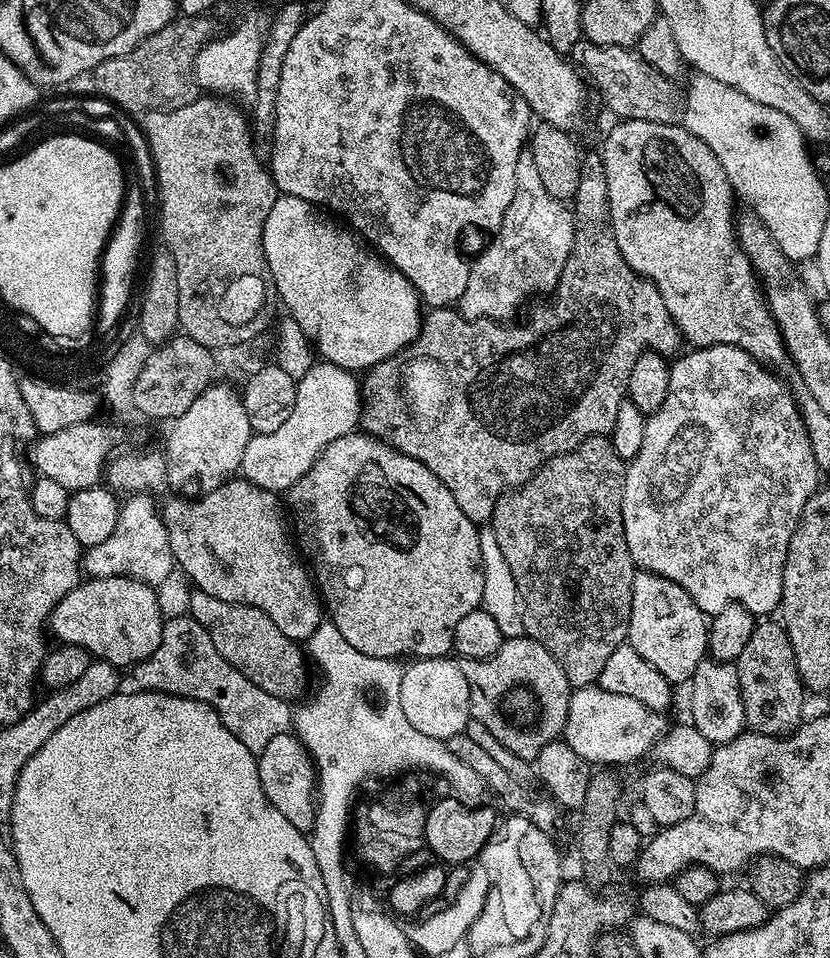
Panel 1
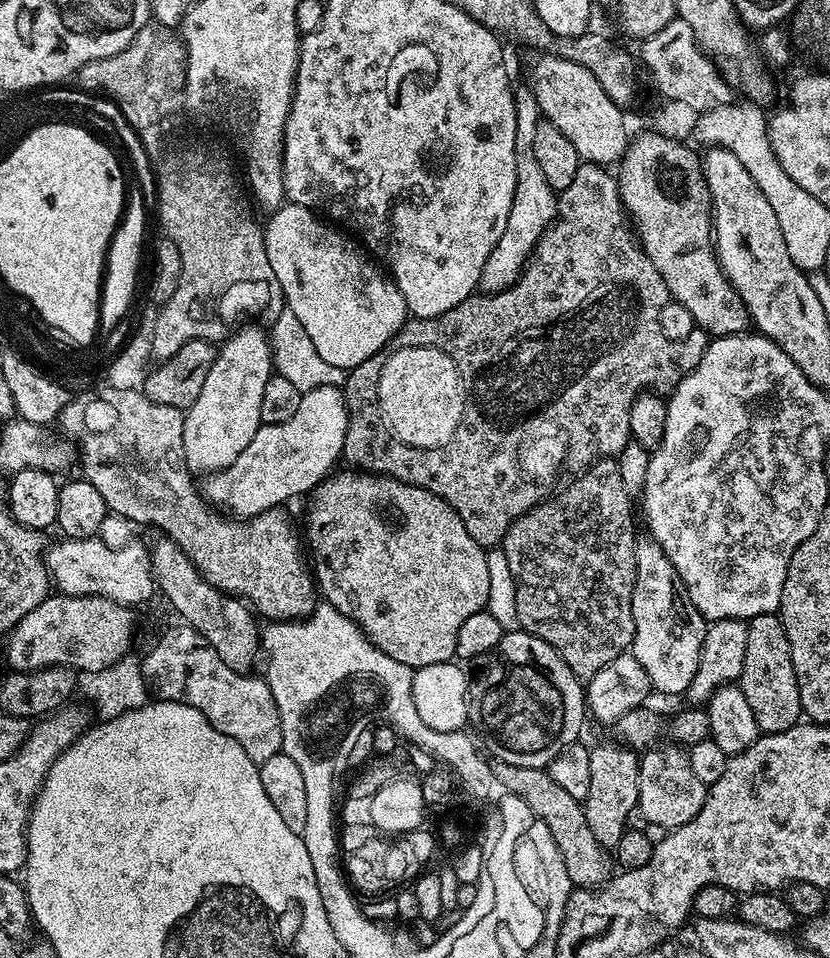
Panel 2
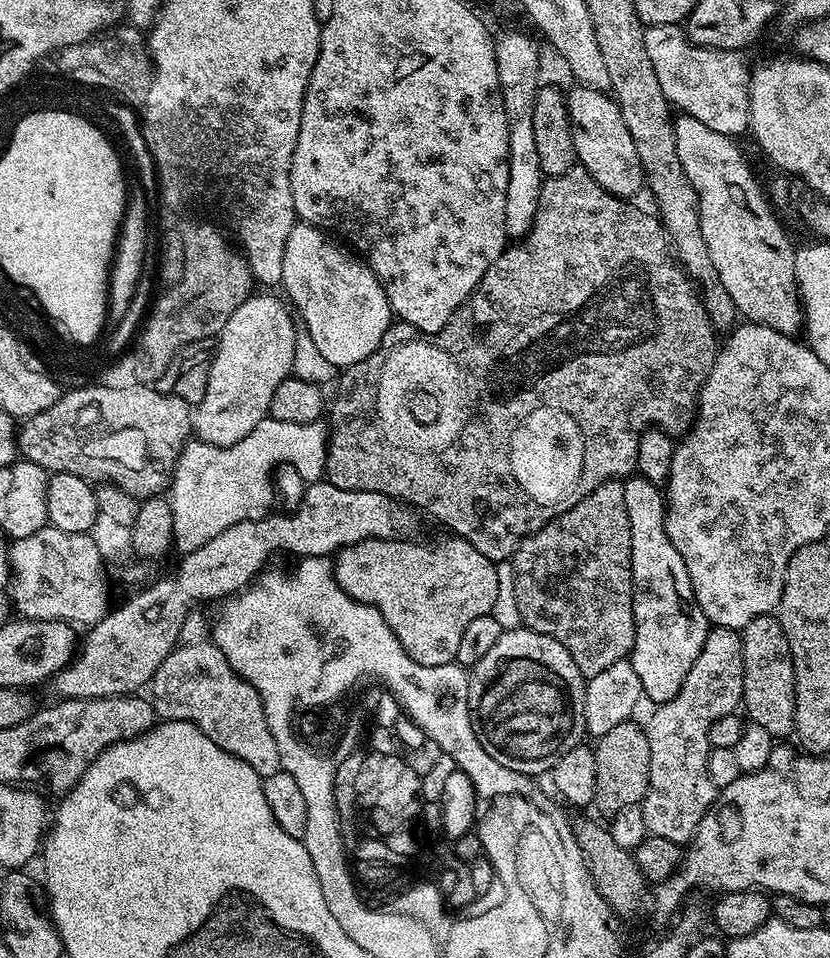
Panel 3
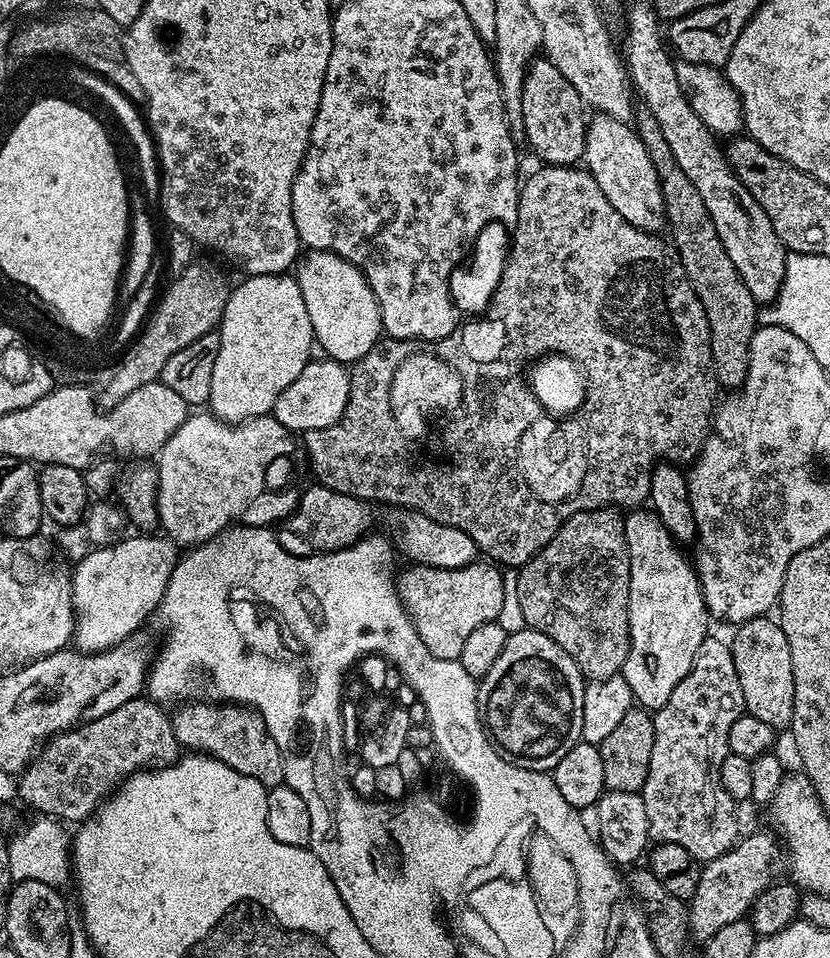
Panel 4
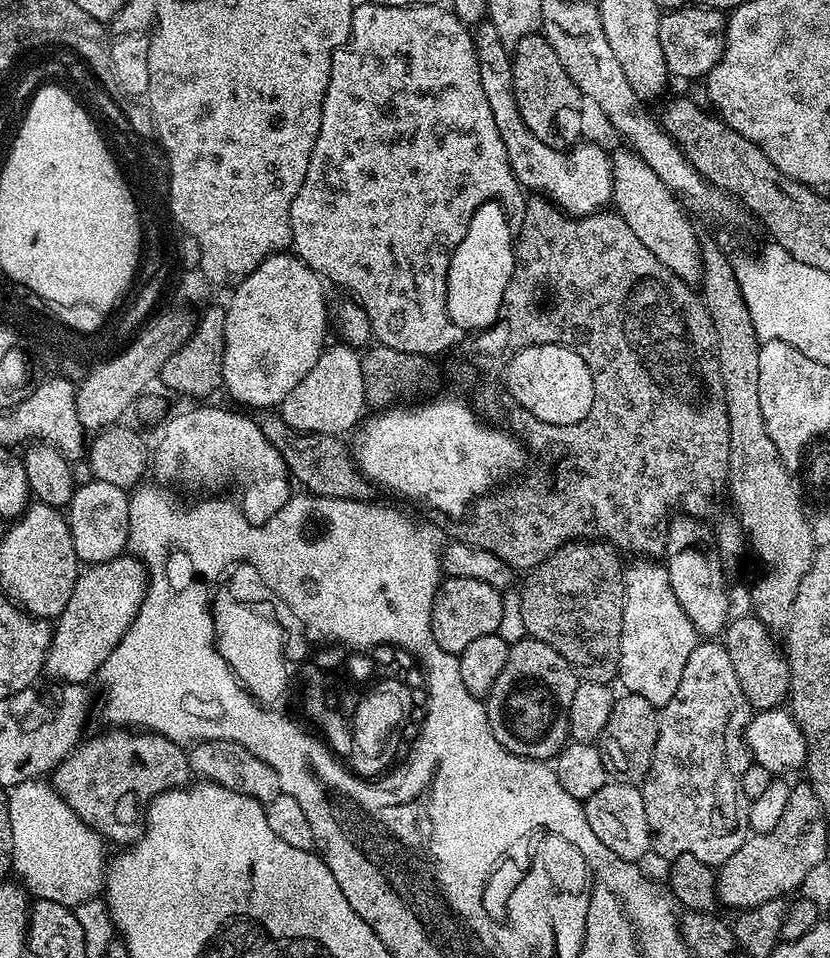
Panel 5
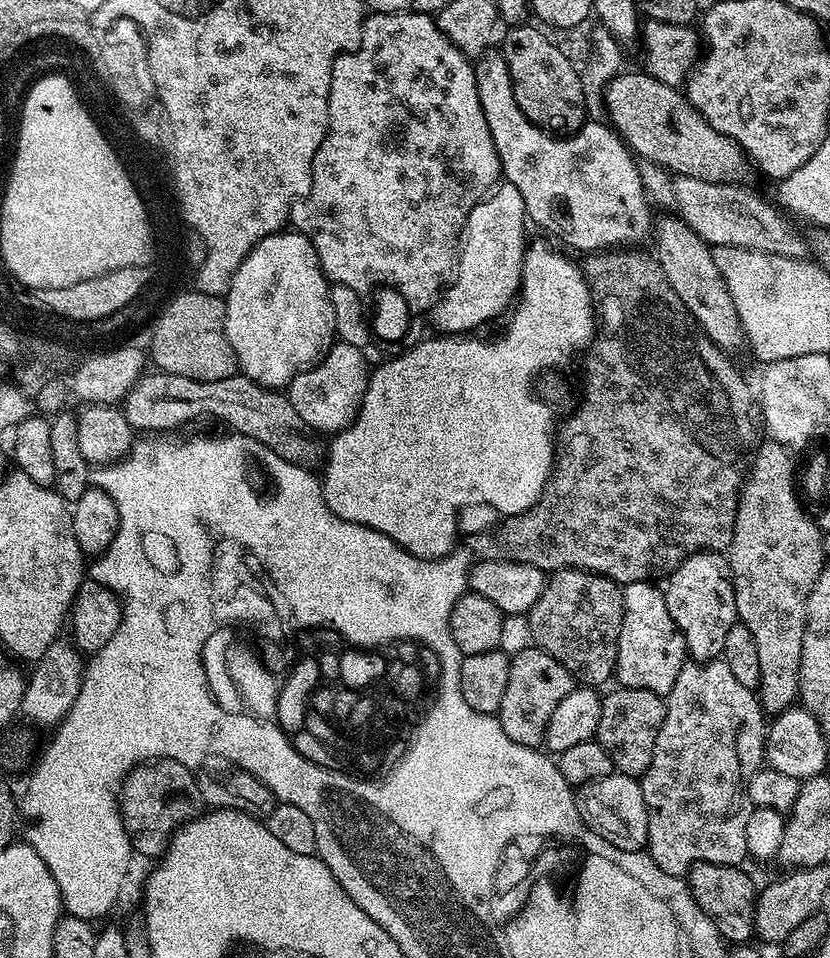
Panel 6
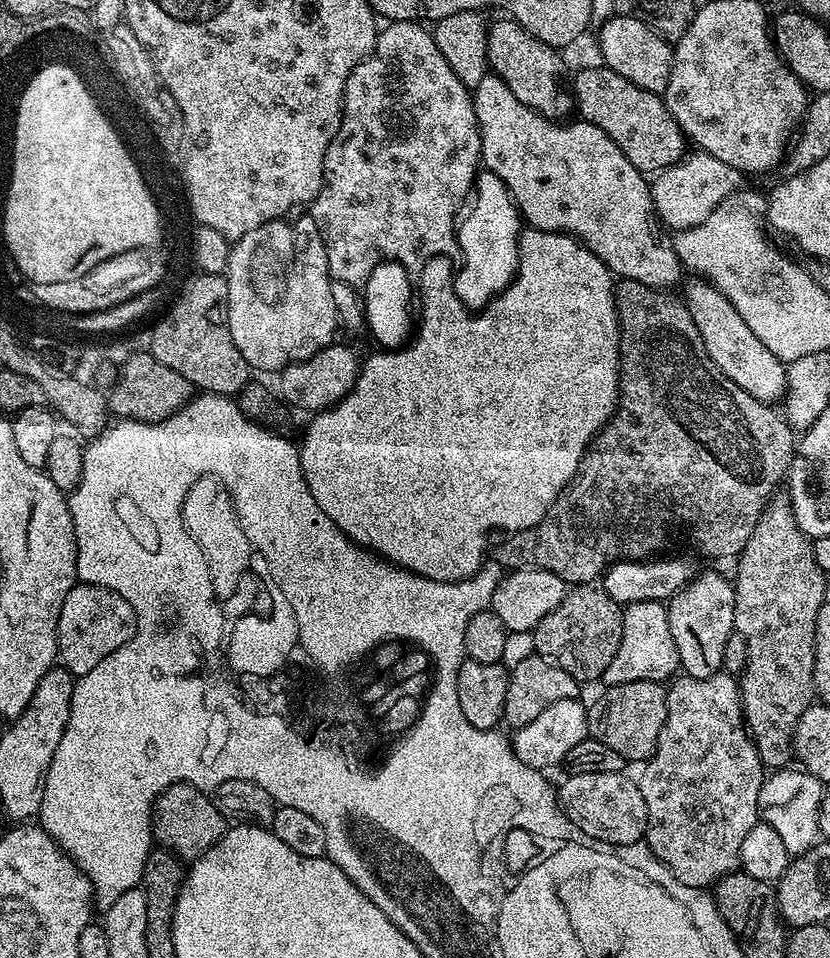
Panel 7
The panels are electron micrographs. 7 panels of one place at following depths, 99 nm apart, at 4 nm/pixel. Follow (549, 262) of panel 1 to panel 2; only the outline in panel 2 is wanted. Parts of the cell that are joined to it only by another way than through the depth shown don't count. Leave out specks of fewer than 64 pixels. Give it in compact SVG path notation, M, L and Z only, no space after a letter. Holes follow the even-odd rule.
M517 87L513 91L516 107L516 133L514 134L514 158L516 159L516 185L514 186L514 202L510 210L510 218L506 218L506 230L502 230L502 238L498 238L498 246L490 250L490 258L482 266L482 274L478 285L484 294L501 292L519 278L524 266L536 249L536 243L542 238L544 231L556 219L558 192L546 182L542 170L538 166L538 157L534 155L534 130L542 119L540 107L531 87Z

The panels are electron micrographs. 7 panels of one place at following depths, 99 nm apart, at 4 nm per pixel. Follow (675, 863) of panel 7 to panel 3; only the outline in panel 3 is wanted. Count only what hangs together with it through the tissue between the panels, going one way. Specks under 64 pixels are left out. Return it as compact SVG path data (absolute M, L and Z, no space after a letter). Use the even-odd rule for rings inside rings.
M709 627L706 642L702 642L702 654L694 658L694 666L690 666L690 674L686 674L682 690L678 690L670 702L653 707L652 717L646 723L650 742L650 778L644 795L642 815L646 818L646 826L651 835L670 838L670 842L681 846L691 841L698 822L702 822L704 815L716 803L718 795L714 782L708 776L708 753L713 749L708 737L710 726L714 726L718 718L733 715L741 707L743 699L744 659L740 632L735 628Z

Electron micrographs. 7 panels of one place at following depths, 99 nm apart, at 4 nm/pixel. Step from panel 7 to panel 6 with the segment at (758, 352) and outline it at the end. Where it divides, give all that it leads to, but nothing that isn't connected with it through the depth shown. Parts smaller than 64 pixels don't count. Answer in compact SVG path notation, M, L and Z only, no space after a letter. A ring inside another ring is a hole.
M664 214L660 221L656 220L654 224L654 240L656 236L656 252L654 259L660 266L660 272L670 282L674 294L682 298L682 306L696 319L696 325L700 331L710 338L725 353L732 354L735 348L744 348L746 341L744 339L744 327L738 318L738 310L734 310L734 298L730 298L730 290L726 290L726 282L718 270L718 266L712 257L712 248L690 226L686 226L684 221L679 218L673 218L671 215Z

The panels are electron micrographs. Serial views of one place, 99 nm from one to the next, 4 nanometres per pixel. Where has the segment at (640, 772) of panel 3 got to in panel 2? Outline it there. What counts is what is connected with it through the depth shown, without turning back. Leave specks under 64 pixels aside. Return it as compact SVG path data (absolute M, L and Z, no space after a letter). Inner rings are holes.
M623 743L600 744L590 751L590 790L583 800L586 822L603 848L615 850L640 802L640 756Z

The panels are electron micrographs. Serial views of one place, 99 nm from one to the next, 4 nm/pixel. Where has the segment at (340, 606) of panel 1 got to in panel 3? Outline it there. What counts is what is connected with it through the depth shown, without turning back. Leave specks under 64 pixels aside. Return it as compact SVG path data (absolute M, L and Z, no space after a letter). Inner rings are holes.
M448 534L437 544L412 544L411 539L363 540L342 548L334 556L334 571L338 586L350 598L374 606L386 618L386 626L394 630L398 642L422 666L446 666L453 663L458 654L462 634L474 618L493 615L498 602L498 574L496 564L486 554L478 554L470 542L461 536Z

